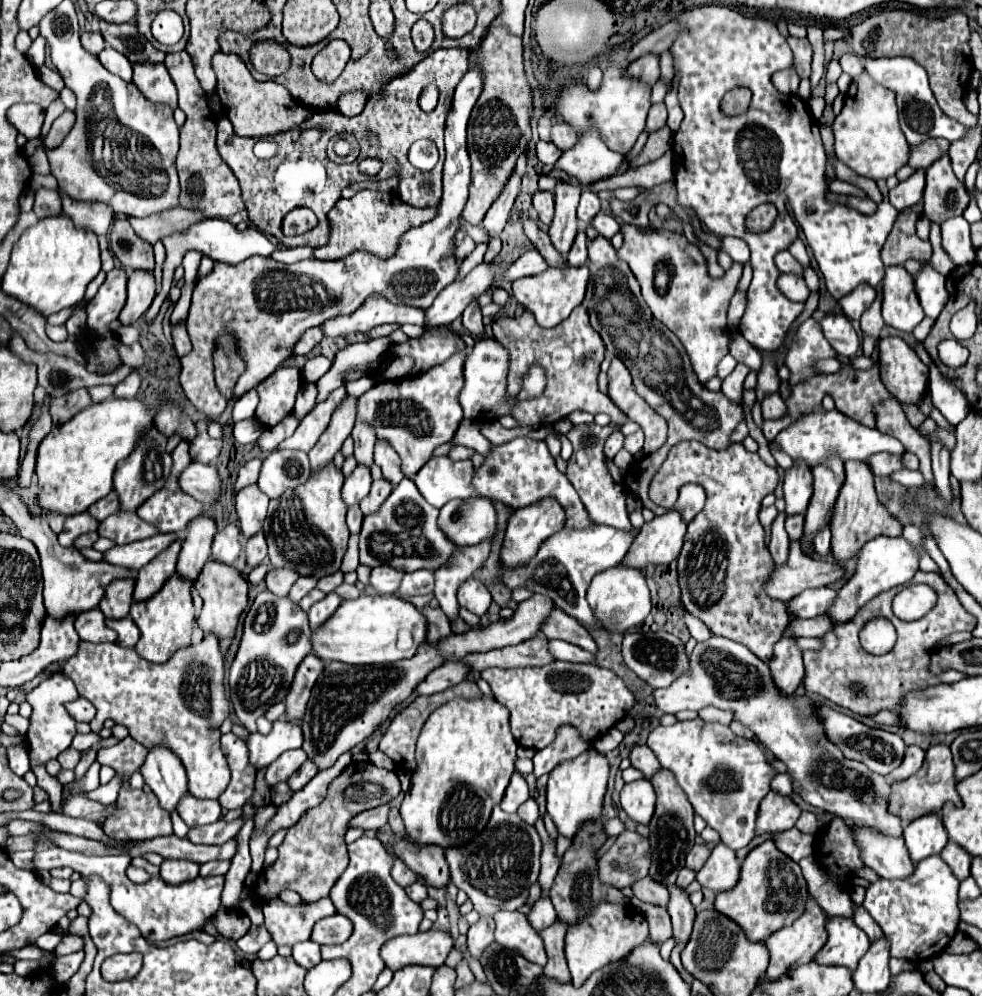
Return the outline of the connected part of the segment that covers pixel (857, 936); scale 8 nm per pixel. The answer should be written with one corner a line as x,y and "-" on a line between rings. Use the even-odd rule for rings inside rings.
830,917
826,921
826,931
828,941
814,961
820,965
844,965
854,971
860,957
870,947
868,935
854,923
852,917

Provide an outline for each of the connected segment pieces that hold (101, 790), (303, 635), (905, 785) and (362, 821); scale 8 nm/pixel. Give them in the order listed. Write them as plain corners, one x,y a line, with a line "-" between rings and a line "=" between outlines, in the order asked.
116,775
108,785
100,785
96,791
90,791
86,796
100,801
102,805
112,805
118,797
118,789
120,789
120,777
=
270,591
258,593
246,615
240,649
228,675
230,701
242,725
252,727
270,705
286,697
296,667
312,649
310,633
308,613
298,603
292,603
288,597
270,595
=
932,745
926,751
926,759
922,767
918,769
916,775
910,775
904,781
892,783
892,793
890,793
890,811
902,819
902,825
906,827
914,819
930,813
940,813
944,803
954,803
956,807
962,805
962,799
956,793
956,779
954,779
954,763
952,763
952,753
948,745
=
380,805
368,811
362,811
360,815
356,815
354,819
350,819
350,827
360,827
360,829
380,829
386,825
388,821
388,805

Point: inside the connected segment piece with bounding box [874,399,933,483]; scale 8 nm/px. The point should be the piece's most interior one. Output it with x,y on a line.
891,420

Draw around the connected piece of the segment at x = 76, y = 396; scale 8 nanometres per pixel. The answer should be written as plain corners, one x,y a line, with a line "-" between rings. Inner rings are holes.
76,389
64,397
50,401
50,417
54,425
66,423
70,417
74,417
78,411
86,409
92,403
88,389

